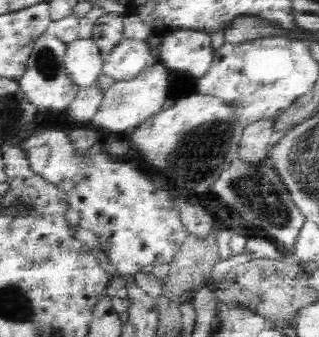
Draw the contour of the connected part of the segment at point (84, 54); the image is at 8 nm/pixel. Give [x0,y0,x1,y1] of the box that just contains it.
[64,39,105,90]

